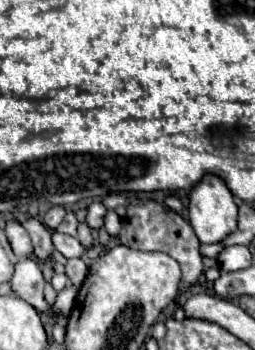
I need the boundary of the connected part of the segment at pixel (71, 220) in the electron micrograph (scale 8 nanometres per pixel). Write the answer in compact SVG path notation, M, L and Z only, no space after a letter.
M68 212L68 214L66 214L66 218L64 218L64 222L56 228L56 232L76 236L76 228L78 228L78 220L76 220L76 216L74 216L72 212Z

